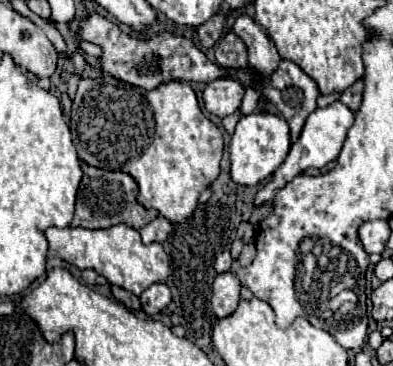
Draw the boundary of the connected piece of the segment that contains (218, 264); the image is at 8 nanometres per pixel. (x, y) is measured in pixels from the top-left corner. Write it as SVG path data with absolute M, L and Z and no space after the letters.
M225 250L221 254L218 254L215 259L215 272L217 272L217 274L229 272L231 270L231 262L233 262L233 258L229 250Z

